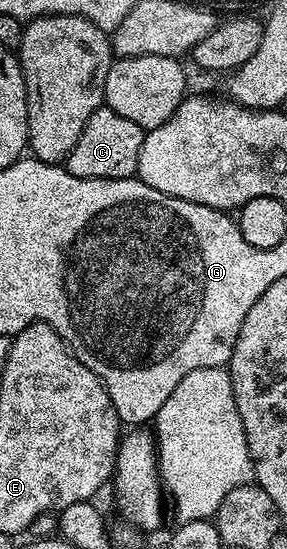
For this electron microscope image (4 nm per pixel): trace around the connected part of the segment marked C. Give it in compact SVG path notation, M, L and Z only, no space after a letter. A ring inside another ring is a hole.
M106 105L98 107L85 121L85 129L81 129L81 137L77 137L77 145L65 160L67 171L73 177L82 179L129 179L139 170L141 157L141 141L144 130L133 121L121 117L111 107Z

